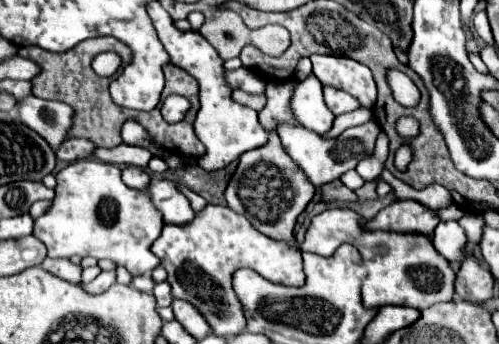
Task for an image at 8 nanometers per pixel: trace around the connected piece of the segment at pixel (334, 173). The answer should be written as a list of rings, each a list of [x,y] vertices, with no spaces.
[[[369,121],[365,125],[359,127],[351,127],[347,131],[343,131],[337,139],[335,137],[321,137],[319,133],[313,133],[302,126],[292,126],[287,123],[279,125],[277,133],[280,137],[283,148],[288,155],[293,157],[293,161],[309,175],[309,181],[315,187],[321,187],[325,183],[331,183],[335,179],[339,179],[343,173],[355,169],[355,165],[369,157],[373,153],[373,145],[377,135],[381,133],[381,127],[375,121]]]

